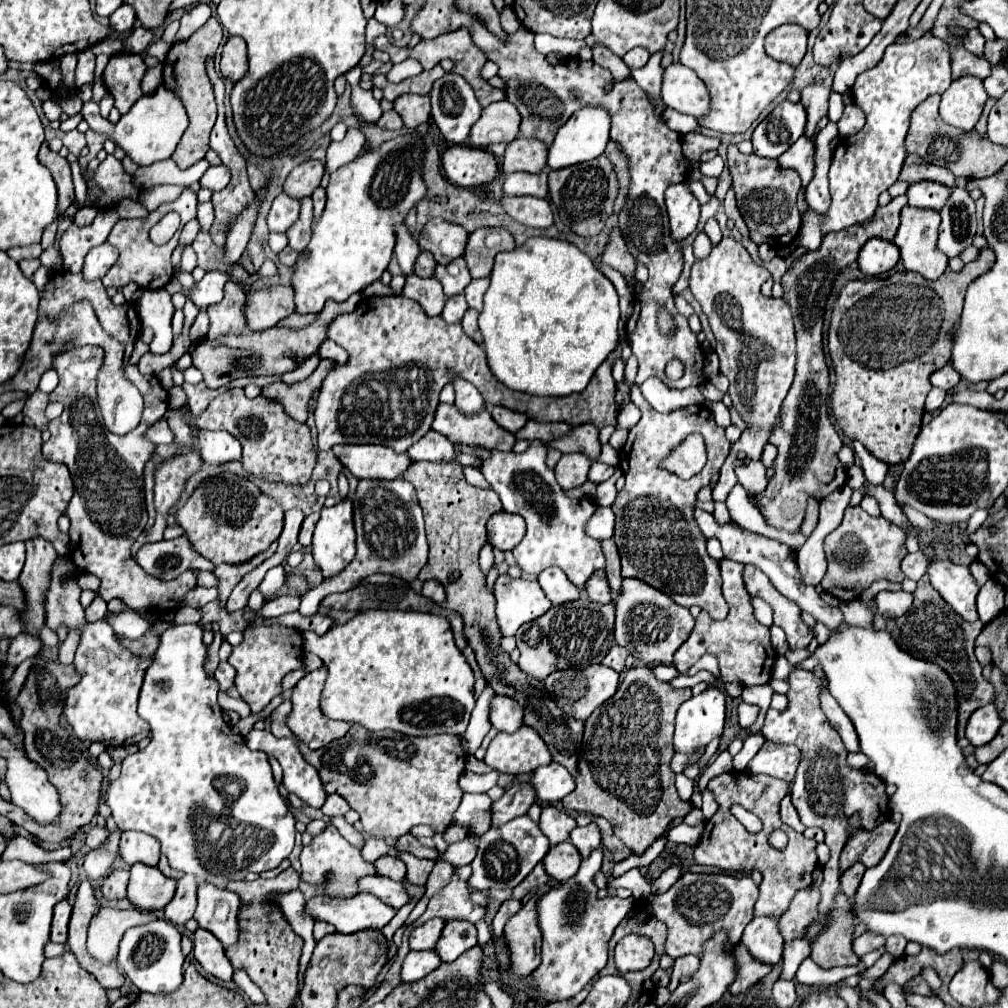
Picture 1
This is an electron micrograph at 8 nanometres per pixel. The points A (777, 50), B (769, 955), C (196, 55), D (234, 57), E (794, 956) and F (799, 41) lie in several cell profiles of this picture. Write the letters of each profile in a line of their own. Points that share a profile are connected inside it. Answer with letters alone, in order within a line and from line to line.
A F
B
C
D
E

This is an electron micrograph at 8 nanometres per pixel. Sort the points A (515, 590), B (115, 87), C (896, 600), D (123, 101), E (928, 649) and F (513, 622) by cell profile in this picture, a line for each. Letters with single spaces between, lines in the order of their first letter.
A F
B D
C
E

